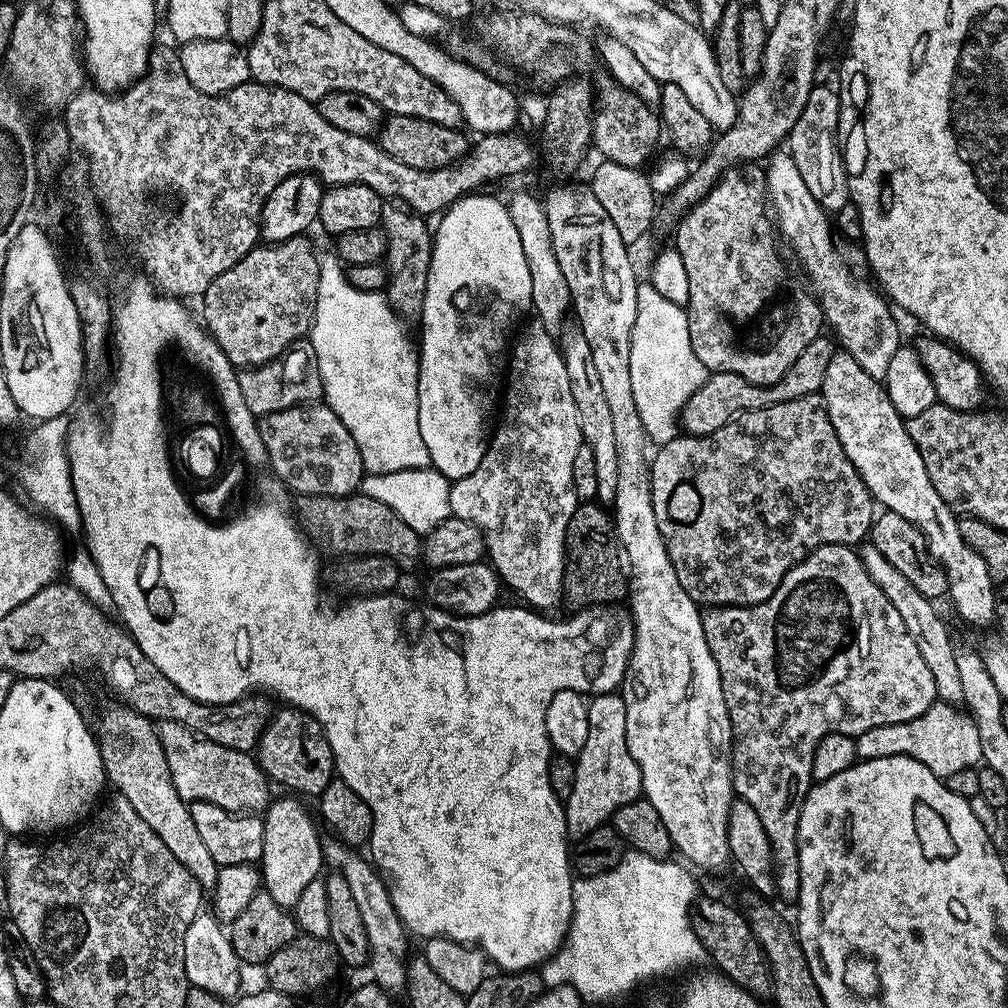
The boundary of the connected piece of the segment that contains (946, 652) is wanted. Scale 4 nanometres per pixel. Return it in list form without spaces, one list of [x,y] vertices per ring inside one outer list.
[[[870,542],[859,545],[858,555],[870,578],[874,578],[882,594],[890,598],[890,606],[894,606],[894,610],[902,614],[902,622],[906,622],[906,630],[910,630],[910,638],[914,638],[930,674],[934,674],[937,697],[943,703],[959,705],[962,701],[962,681],[958,678],[957,645],[952,644],[952,636],[948,633],[943,618],[936,613],[937,605],[922,594],[918,594],[918,590],[914,590],[914,586],[910,586],[910,582],[906,582],[906,578],[902,578],[902,574],[898,574],[898,570],[894,570],[894,566],[890,566],[890,562],[886,562],[886,558],[882,558],[882,554],[878,554],[878,550]]]

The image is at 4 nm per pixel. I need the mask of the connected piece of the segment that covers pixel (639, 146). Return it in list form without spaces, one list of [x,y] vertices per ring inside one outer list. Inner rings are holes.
[[[608,82],[604,89],[599,89],[595,97],[591,143],[595,150],[597,148],[601,152],[604,160],[618,166],[643,169],[660,140],[660,132],[662,136],[662,120],[654,111],[653,105],[642,102],[634,93],[627,92],[612,82]]]

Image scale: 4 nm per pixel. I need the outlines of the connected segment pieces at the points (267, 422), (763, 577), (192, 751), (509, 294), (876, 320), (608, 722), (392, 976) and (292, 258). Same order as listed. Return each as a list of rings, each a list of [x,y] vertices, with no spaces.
[[[327,403],[299,404],[263,417],[259,421],[262,442],[266,446],[267,463],[276,476],[289,484],[301,497],[350,496],[363,485],[365,478],[358,442],[342,426],[338,414]]]
[[[819,395],[794,398],[790,402],[778,402],[774,406],[762,410],[743,412],[741,416],[735,416],[726,426],[705,436],[678,434],[670,442],[659,445],[655,449],[650,460],[650,475],[652,477],[654,518],[658,518],[658,530],[662,530],[662,538],[666,542],[670,562],[674,562],[678,582],[682,582],[682,590],[686,590],[686,594],[690,594],[690,598],[697,606],[748,608],[751,604],[766,602],[774,594],[774,590],[778,590],[782,578],[786,578],[789,570],[796,564],[801,564],[814,549],[821,548],[823,544],[856,546],[872,530],[874,519],[872,495],[868,493],[868,487],[862,482],[862,478],[850,462],[850,458],[846,458],[846,450],[842,450],[842,442],[838,442],[834,422],[830,422],[830,414]]]
[[[159,721],[158,731],[174,788],[184,801],[205,800],[237,814],[260,814],[267,809],[273,789],[263,768],[249,753],[218,746],[178,722]]]
[[[469,194],[462,196],[448,207],[439,217],[440,225],[435,225],[432,242],[432,257],[430,258],[430,274],[426,282],[426,298],[418,317],[420,323],[420,344],[418,340],[418,398],[420,399],[421,417],[432,416],[432,436],[430,432],[430,451],[432,453],[431,467],[442,473],[449,482],[466,478],[466,474],[474,474],[488,452],[490,443],[490,425],[498,412],[498,393],[502,388],[502,365],[506,360],[506,349],[509,347],[507,332],[524,316],[524,311],[532,308],[532,287],[530,286],[530,266],[526,266],[526,254],[522,254],[522,242],[518,239],[518,229],[510,222],[508,205],[502,199],[495,200],[484,194]]]
[[[776,150],[767,157],[766,179],[766,199],[774,213],[775,227],[783,239],[784,236],[788,239],[793,254],[800,259],[800,264],[808,275],[807,283],[820,301],[825,325],[836,331],[835,339],[838,344],[840,339],[839,347],[849,352],[854,362],[858,362],[858,366],[870,374],[870,378],[883,381],[886,370],[890,367],[890,358],[902,346],[900,328],[892,317],[893,309],[879,291],[859,292],[856,289],[856,284],[852,281],[853,273],[846,267],[841,249],[836,248],[832,241],[834,230],[829,215],[816,201],[814,194],[810,194],[806,182],[802,182],[802,174],[798,174],[798,166],[791,152]]]
[[[606,692],[588,700],[590,734],[586,746],[575,757],[574,790],[564,804],[568,834],[572,838],[590,835],[595,828],[605,827],[627,804],[641,799],[644,787],[638,762],[626,746],[626,702],[623,695]]]
[[[325,839],[322,847],[325,865],[329,869],[340,872],[342,878],[346,878],[354,898],[354,906],[358,906],[358,914],[362,918],[362,924],[366,926],[370,969],[372,968],[371,983],[389,994],[403,993],[408,983],[408,966],[410,963],[408,940],[410,941],[410,936],[400,921],[398,910],[394,910],[392,894],[385,877],[377,871],[371,859],[364,857],[363,860],[356,853],[359,851],[353,850],[343,840]]]
[[[295,236],[281,244],[264,242],[249,247],[246,255],[230,270],[218,274],[218,278],[214,278],[204,292],[203,323],[237,370],[257,368],[272,360],[279,360],[282,353],[309,335],[312,318],[316,314],[320,260],[306,241],[304,236]]]

